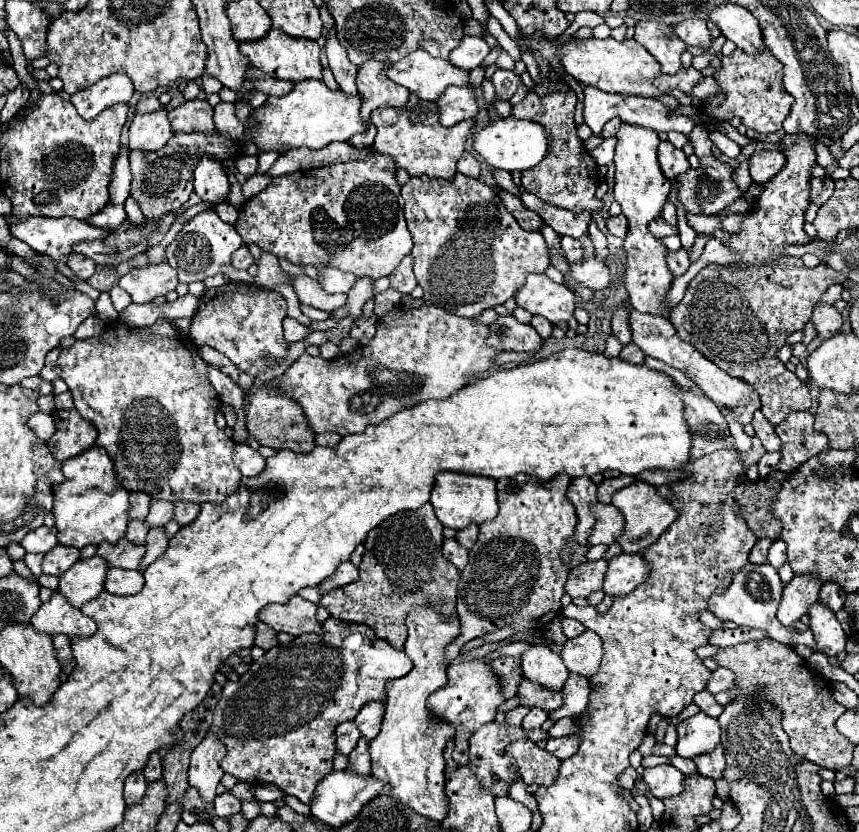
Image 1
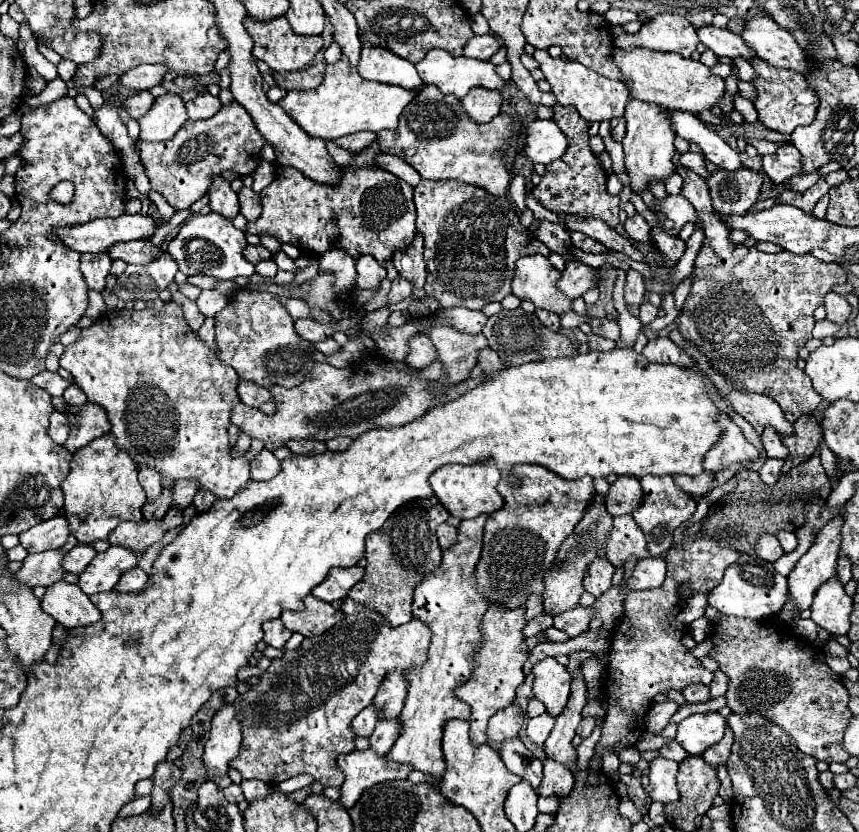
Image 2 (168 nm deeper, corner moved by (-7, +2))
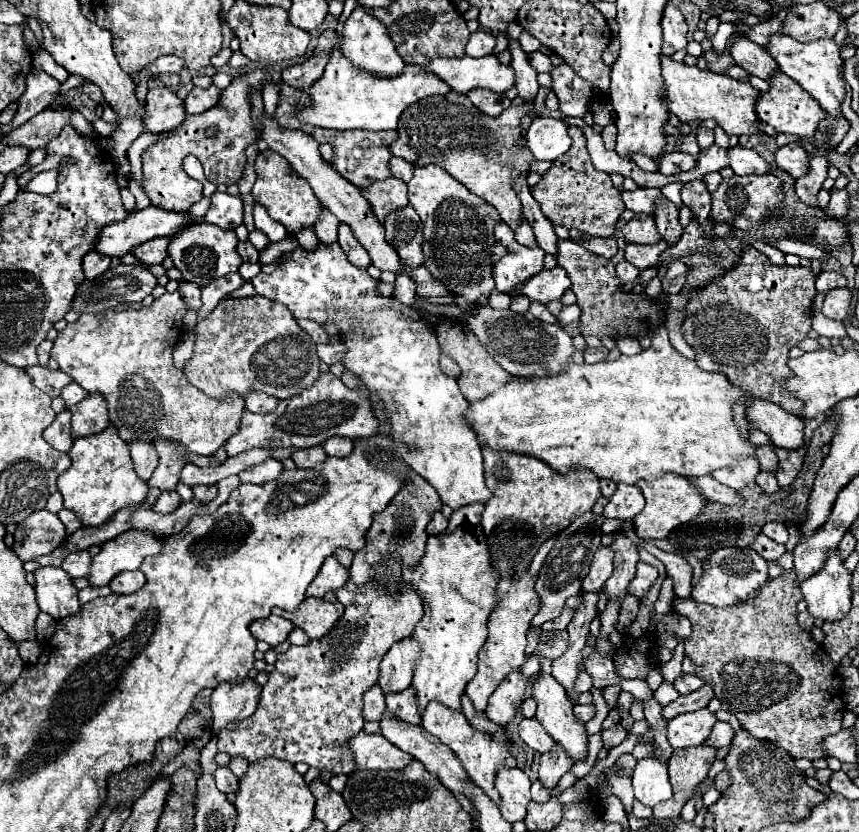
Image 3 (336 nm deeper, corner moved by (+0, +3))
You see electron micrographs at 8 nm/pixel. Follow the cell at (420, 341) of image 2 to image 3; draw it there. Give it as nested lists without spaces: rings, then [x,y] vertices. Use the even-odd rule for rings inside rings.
[[[319,242],[319,248],[315,252],[307,252],[299,246],[287,254],[271,274],[261,272],[251,280],[251,284],[259,296],[287,304],[295,318],[331,322],[339,328],[339,338],[347,348],[347,354],[341,360],[345,370],[351,370],[369,392],[385,402],[385,412],[393,430],[389,434],[393,438],[393,454],[399,456],[419,476],[423,476],[437,490],[443,504],[455,510],[473,502],[485,504],[491,498],[491,490],[485,486],[483,456],[477,434],[465,418],[469,402],[463,398],[457,380],[443,374],[439,366],[441,350],[437,336],[415,308],[401,304],[393,296],[383,296],[379,292],[379,280],[371,278],[367,270],[353,266],[341,250],[339,242]]]

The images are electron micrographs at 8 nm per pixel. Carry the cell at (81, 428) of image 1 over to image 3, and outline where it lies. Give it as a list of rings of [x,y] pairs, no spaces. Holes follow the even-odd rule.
[[[89,394],[85,400],[71,408],[73,412],[73,438],[99,434],[109,426],[107,400],[101,394]]]

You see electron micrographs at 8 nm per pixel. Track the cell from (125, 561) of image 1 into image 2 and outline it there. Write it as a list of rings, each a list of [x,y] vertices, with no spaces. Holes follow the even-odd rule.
[[[122,521],[116,531],[112,531],[112,537],[108,539],[110,545],[126,547],[134,553],[144,553],[150,545],[162,539],[166,529],[162,527],[162,521]]]

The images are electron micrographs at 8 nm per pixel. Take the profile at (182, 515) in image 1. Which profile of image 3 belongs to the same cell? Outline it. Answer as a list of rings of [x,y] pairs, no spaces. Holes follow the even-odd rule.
[[[193,486],[195,498],[209,504],[217,496],[217,486]]]

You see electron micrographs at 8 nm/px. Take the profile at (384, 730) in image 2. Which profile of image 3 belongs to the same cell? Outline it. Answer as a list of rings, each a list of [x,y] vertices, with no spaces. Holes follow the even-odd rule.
[[[409,686],[403,692],[389,692],[385,696],[387,710],[393,712],[399,720],[409,724],[421,724],[421,714],[417,708],[417,696],[413,692],[413,686]]]

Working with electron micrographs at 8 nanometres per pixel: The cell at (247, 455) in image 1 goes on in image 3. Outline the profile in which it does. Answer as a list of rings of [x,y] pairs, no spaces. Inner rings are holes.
[[[275,458],[271,460],[265,460],[265,464],[259,464],[259,466],[253,466],[253,468],[245,468],[239,478],[241,482],[251,482],[251,484],[265,484],[265,482],[271,482],[271,480],[277,480],[283,472],[283,464]]]

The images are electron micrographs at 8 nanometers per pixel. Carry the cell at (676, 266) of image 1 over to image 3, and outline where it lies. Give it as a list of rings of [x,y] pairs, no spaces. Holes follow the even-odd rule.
[[[665,196],[655,200],[655,222],[657,222],[657,230],[663,236],[663,242],[667,242],[671,246],[679,242],[679,238],[683,234],[683,226],[679,224],[679,210]]]

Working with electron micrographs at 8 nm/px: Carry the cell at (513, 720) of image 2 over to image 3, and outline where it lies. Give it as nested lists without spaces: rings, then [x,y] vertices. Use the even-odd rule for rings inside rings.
[[[513,670],[489,696],[489,704],[485,710],[487,718],[499,726],[509,724],[525,698],[525,688],[527,688],[527,676],[523,676],[521,670]]]

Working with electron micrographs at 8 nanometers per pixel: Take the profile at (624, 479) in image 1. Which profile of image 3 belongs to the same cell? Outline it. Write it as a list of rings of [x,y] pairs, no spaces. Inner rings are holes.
[[[617,484],[615,494],[611,496],[609,504],[605,506],[605,518],[617,518],[617,520],[631,520],[635,518],[645,506],[643,494],[639,486],[627,486]]]

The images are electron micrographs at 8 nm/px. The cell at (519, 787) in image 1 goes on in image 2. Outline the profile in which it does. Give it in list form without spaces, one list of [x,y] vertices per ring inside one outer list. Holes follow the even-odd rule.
[[[520,739],[506,741],[500,749],[500,755],[506,763],[506,769],[516,773],[522,781],[528,781],[534,791],[538,791],[542,781],[542,763],[540,759],[528,751]]]

